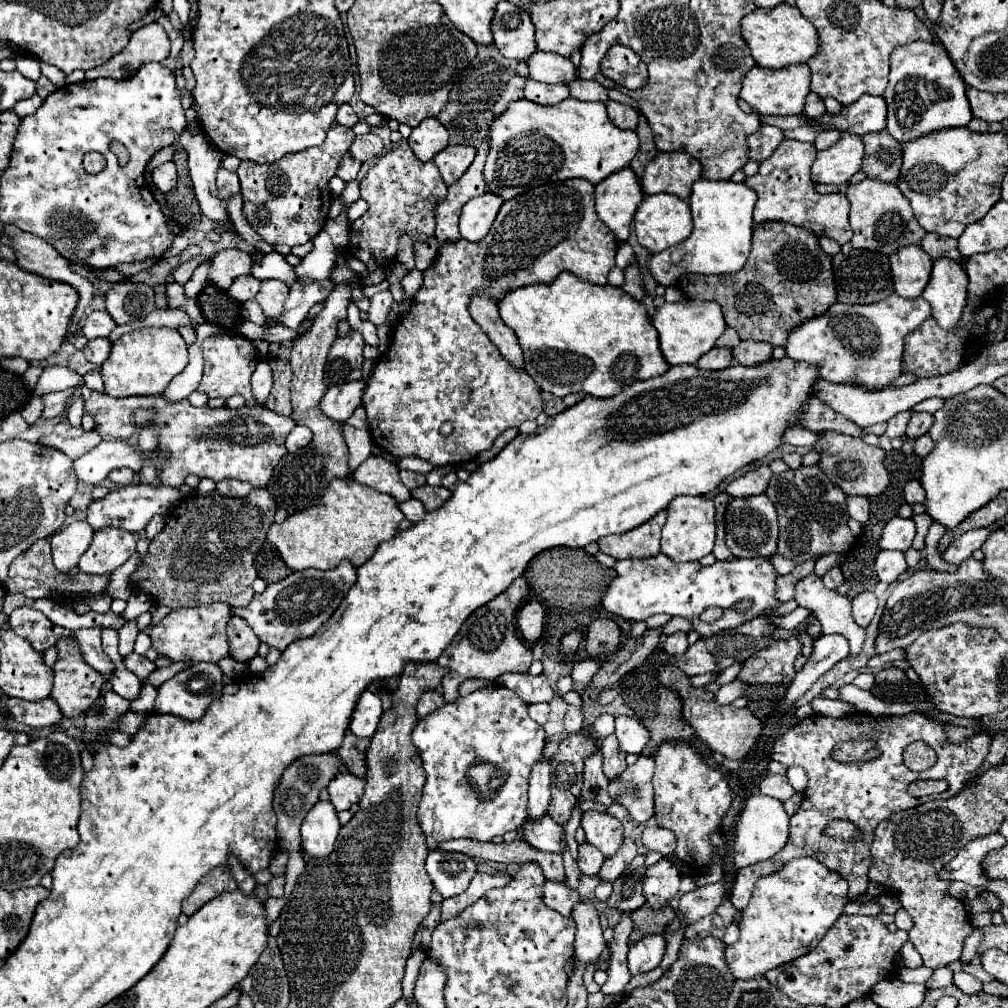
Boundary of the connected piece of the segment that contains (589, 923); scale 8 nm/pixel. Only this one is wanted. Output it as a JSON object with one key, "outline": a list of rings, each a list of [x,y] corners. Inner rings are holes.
{"outline":[[[582,901],[572,909],[572,919],[576,921],[576,959],[584,965],[594,963],[606,949],[606,939],[602,937],[602,927],[598,921],[598,911],[592,903]]]}

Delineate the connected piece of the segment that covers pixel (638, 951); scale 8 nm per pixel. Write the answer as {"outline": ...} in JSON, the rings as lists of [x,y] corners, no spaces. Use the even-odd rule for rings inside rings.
{"outline":[[[646,935],[630,945],[628,969],[632,975],[648,973],[656,969],[666,953],[666,941],[662,935]]]}

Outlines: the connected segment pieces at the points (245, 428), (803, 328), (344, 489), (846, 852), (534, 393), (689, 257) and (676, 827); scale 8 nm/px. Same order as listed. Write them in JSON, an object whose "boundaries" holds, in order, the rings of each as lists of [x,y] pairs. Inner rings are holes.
{"boundaries":[[[[92,393],[90,399],[86,399],[84,411],[94,417],[96,431],[114,435],[116,439],[128,439],[130,435],[138,433],[140,427],[156,425],[160,433],[158,449],[170,455],[160,471],[160,481],[174,487],[180,487],[190,473],[198,477],[210,477],[214,481],[232,477],[248,481],[252,487],[266,485],[280,459],[288,453],[284,441],[296,425],[290,417],[272,413],[260,405],[210,409],[192,407],[188,399],[180,403],[168,403],[160,395],[114,399],[102,393]]],[[[894,293],[886,301],[872,305],[834,303],[824,315],[806,319],[788,333],[786,353],[794,361],[816,365],[826,381],[844,383],[858,379],[868,389],[882,389],[902,375],[904,337],[928,317],[930,305],[924,297],[904,299]]],[[[352,477],[332,479],[316,507],[302,509],[282,523],[272,523],[268,541],[280,551],[284,563],[292,571],[302,569],[334,569],[342,559],[350,559],[354,567],[366,563],[382,541],[396,535],[398,523],[404,519],[398,503],[372,487],[356,483]]],[[[856,713],[852,717],[844,719],[832,719],[832,717],[822,717],[822,715],[810,715],[798,725],[790,727],[778,741],[772,743],[770,755],[774,761],[784,759],[788,765],[802,765],[808,773],[808,787],[804,791],[804,801],[800,809],[792,815],[790,819],[790,841],[784,845],[776,857],[770,857],[768,861],[750,865],[746,869],[740,869],[730,893],[732,905],[742,911],[748,905],[748,899],[752,895],[754,883],[780,869],[784,863],[796,859],[796,857],[816,857],[828,869],[840,873],[848,885],[850,885],[850,899],[858,899],[860,895],[866,893],[868,885],[868,869],[872,863],[870,857],[870,843],[874,839],[874,829],[880,821],[888,819],[896,811],[912,809],[920,804],[935,799],[948,799],[962,789],[962,785],[978,771],[982,765],[984,757],[988,755],[992,737],[988,733],[978,733],[968,737],[964,743],[950,743],[946,731],[932,719],[920,715],[920,713],[908,713],[908,715],[892,715],[892,717],[870,717]],[[850,739],[874,739],[882,755],[878,759],[866,761],[866,763],[852,763],[852,765],[840,765],[832,759],[832,749],[840,741],[850,741]],[[912,741],[924,741],[932,745],[938,753],[938,763],[922,773],[914,773],[906,769],[902,763],[902,743],[912,743]],[[918,779],[948,779],[948,789],[940,794],[933,794],[926,797],[914,798],[908,793],[908,785]],[[834,819],[844,819],[844,821],[854,821],[854,825],[860,829],[860,841],[840,841],[838,837],[828,837],[824,829],[830,825]]],[[[584,179],[534,187],[502,205],[492,229],[482,241],[470,243],[460,239],[458,243],[446,243],[436,257],[436,265],[424,271],[424,283],[412,299],[410,311],[394,325],[392,343],[382,359],[376,361],[376,369],[366,383],[364,409],[376,445],[394,457],[414,455],[434,465],[462,465],[490,449],[502,431],[520,427],[524,421],[536,421],[542,413],[542,389],[526,371],[516,369],[502,357],[496,345],[470,317],[468,301],[472,295],[490,295],[494,301],[500,301],[508,291],[518,287],[536,281],[550,283],[562,271],[570,271],[594,285],[606,285],[606,277],[616,265],[616,249],[616,235],[596,215],[594,185]],[[444,421],[452,421],[454,425],[448,437],[440,433]]],[[[696,179],[690,195],[690,209],[694,217],[694,229],[690,237],[662,253],[650,255],[646,267],[658,285],[672,285],[684,273],[702,273],[702,275],[720,275],[736,273],[744,267],[750,255],[752,243],[752,211],[756,205],[756,191],[744,183],[734,181],[708,181]]],[[[664,743],[656,753],[656,771],[654,771],[654,805],[656,821],[660,827],[666,827],[676,833],[678,859],[690,863],[694,869],[704,869],[714,855],[714,845],[710,843],[710,833],[720,831],[722,817],[732,805],[732,791],[722,773],[716,767],[710,767],[702,753],[688,743]]]]}

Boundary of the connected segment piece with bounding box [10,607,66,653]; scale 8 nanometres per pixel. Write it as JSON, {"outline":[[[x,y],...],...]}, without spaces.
{"outline":[[[20,607],[10,613],[10,629],[30,641],[30,645],[40,653],[54,647],[56,641],[66,633],[64,627],[54,625],[42,611],[30,607]]]}

